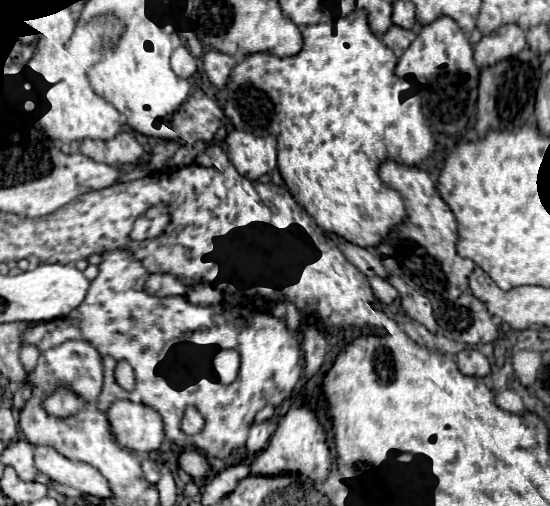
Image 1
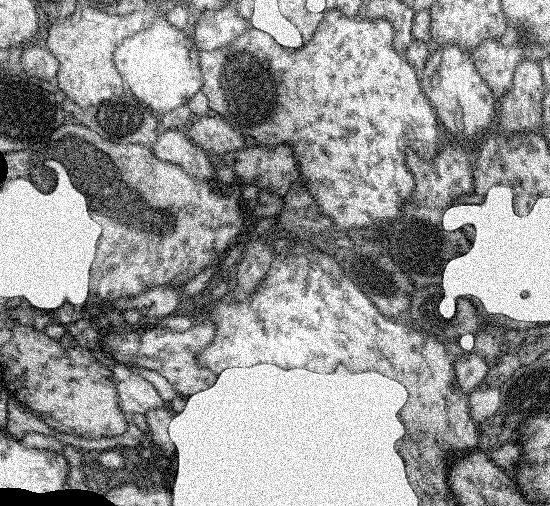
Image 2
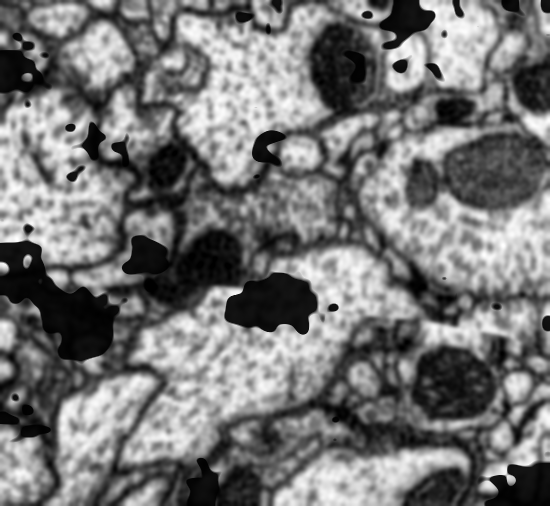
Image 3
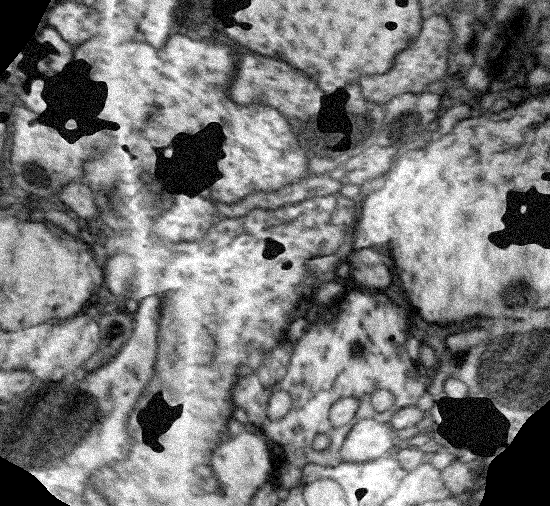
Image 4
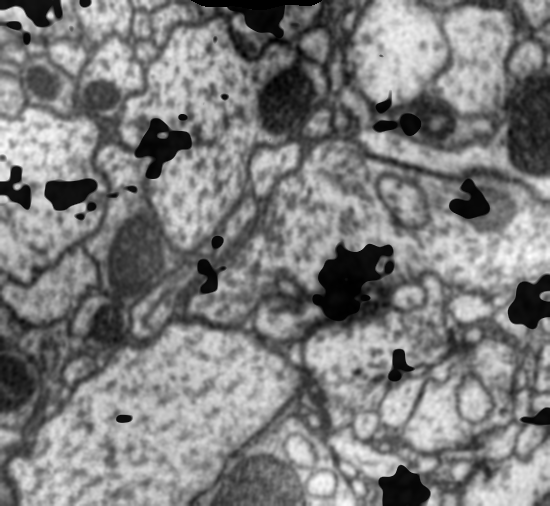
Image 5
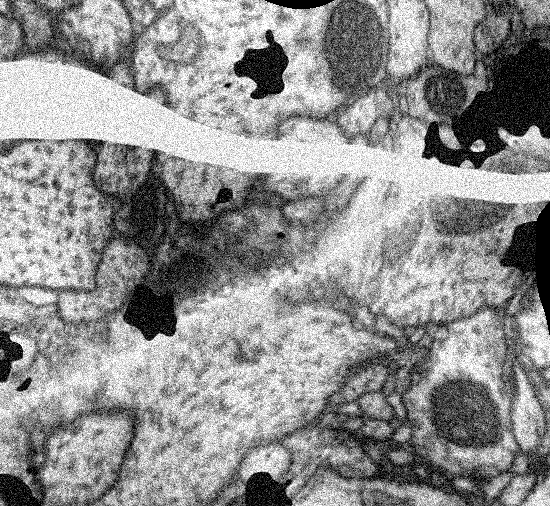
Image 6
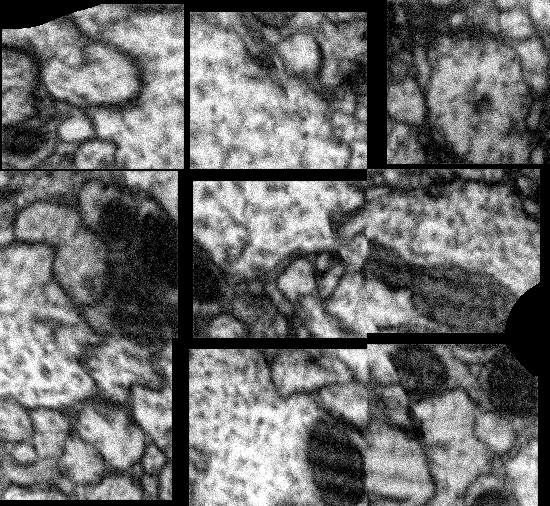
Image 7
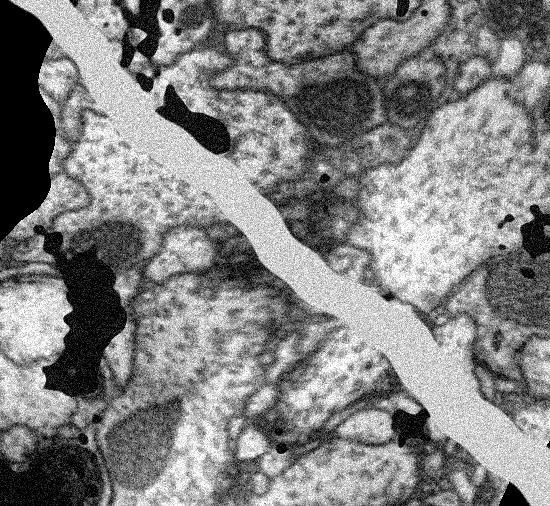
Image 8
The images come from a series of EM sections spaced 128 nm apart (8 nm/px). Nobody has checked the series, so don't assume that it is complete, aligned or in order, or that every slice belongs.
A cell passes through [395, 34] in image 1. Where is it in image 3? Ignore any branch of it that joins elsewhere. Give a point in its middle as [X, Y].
[139, 36]

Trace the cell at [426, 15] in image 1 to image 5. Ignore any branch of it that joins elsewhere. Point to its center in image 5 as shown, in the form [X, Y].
[103, 6]

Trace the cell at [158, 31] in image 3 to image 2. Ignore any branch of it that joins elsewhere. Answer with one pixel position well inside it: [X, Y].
[389, 8]

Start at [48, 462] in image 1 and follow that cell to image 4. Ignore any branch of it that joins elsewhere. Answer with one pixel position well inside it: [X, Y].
[421, 485]

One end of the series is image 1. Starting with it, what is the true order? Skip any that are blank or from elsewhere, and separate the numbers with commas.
1, 4, 5, 8, 2, 7, 6, 3

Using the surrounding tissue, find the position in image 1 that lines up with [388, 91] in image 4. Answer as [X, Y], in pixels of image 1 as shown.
[477, 289]

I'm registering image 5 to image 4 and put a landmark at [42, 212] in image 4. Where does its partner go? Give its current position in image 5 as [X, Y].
[342, 35]

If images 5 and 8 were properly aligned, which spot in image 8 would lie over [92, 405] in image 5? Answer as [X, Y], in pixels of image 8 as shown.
[496, 104]

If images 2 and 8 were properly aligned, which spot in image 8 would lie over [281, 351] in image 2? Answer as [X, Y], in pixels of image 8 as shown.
[405, 259]

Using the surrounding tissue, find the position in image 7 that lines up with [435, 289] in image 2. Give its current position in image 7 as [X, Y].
[109, 238]

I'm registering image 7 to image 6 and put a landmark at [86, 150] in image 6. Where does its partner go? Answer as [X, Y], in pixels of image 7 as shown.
[87, 394]

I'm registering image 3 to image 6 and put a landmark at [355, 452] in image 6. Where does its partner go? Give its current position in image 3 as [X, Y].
[357, 439]

